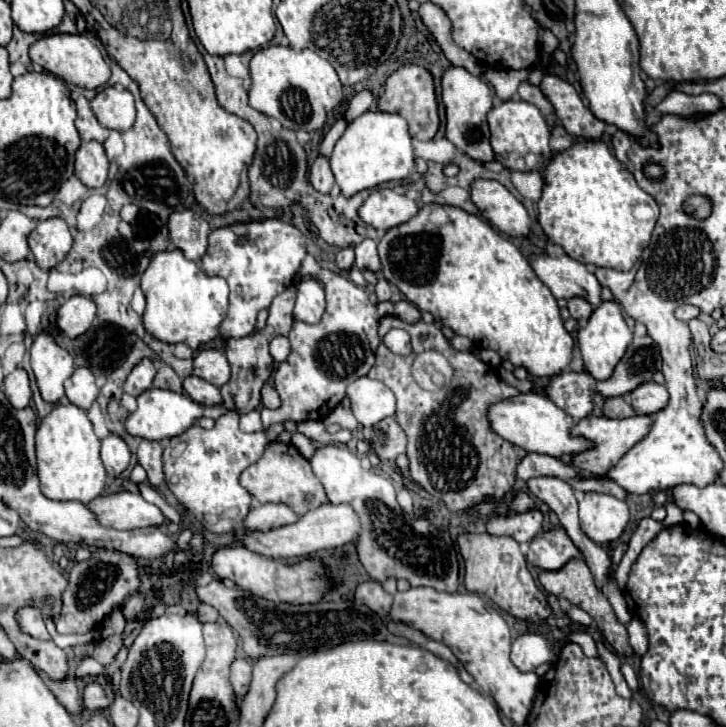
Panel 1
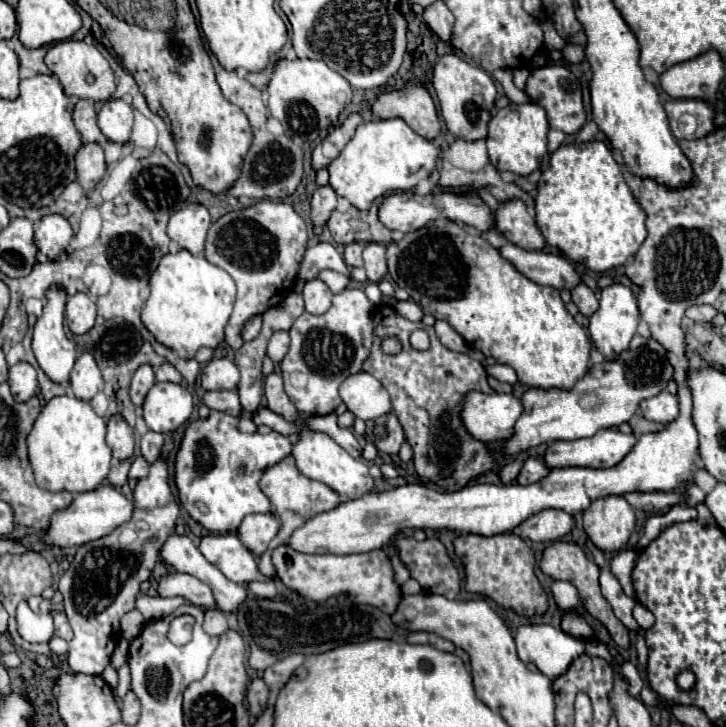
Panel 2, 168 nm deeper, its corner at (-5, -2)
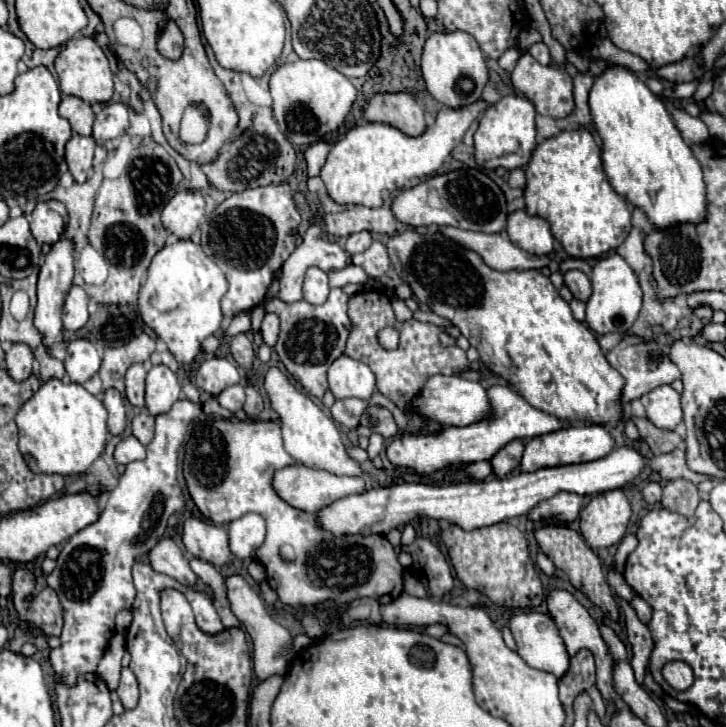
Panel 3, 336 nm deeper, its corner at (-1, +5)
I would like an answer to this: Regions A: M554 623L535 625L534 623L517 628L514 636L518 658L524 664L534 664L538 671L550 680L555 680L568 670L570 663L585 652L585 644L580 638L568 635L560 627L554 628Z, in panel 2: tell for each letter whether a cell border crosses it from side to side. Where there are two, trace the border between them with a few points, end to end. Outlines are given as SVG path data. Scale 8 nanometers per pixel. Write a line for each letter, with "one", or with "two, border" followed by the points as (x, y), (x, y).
A: one

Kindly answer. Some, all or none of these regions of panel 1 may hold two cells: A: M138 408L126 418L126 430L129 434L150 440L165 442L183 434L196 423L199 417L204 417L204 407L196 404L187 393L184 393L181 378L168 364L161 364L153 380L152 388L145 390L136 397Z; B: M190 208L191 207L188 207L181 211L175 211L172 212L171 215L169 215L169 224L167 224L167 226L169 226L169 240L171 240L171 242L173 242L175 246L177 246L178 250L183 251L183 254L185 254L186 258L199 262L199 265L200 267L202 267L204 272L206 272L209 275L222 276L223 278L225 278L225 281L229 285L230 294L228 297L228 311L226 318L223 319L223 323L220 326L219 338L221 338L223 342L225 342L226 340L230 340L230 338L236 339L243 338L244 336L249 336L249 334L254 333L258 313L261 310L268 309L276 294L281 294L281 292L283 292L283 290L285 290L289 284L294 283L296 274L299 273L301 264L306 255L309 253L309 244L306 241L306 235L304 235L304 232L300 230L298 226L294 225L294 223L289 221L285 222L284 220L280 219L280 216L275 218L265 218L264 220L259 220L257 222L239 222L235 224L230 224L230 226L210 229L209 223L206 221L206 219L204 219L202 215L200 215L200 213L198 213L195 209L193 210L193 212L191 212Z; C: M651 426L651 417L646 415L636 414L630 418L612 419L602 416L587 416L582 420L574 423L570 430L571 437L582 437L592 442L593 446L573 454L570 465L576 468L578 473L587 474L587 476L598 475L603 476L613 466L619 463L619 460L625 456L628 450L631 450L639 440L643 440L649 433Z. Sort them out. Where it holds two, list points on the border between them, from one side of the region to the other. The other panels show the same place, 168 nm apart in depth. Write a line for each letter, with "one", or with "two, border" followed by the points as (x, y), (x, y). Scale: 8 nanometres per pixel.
A: two, border (152, 387), (171, 389), (183, 393)
B: two, border (210, 229), (207, 235), (206, 249), (199, 261)
C: one

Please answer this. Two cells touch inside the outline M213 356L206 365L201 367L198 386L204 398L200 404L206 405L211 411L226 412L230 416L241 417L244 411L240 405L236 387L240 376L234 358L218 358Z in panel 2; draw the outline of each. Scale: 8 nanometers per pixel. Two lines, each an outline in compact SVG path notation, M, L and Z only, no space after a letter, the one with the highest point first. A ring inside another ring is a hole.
M213 356L206 365L201 367L198 377L198 386L202 384L200 390L236 390L240 376L234 358L218 358Z
M236 390L202 391L204 398L200 404L206 405L211 411L226 412L230 416L241 417L244 411Z

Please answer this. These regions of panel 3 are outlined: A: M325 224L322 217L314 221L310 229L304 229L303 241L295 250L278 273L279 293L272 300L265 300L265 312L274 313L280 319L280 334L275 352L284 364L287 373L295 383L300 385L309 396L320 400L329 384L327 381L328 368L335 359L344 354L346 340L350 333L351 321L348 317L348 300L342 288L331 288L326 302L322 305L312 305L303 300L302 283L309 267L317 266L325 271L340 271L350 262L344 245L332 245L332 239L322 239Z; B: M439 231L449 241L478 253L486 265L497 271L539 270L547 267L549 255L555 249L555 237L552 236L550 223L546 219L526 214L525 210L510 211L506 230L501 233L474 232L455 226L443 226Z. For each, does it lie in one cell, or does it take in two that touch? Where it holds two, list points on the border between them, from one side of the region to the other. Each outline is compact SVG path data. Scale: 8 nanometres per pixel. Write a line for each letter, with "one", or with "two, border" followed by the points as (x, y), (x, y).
A: two, border (277, 295), (281, 300), (289, 303), (302, 300)
B: two, border (506, 232), (506, 235), (515, 244), (526, 251), (548, 256)

